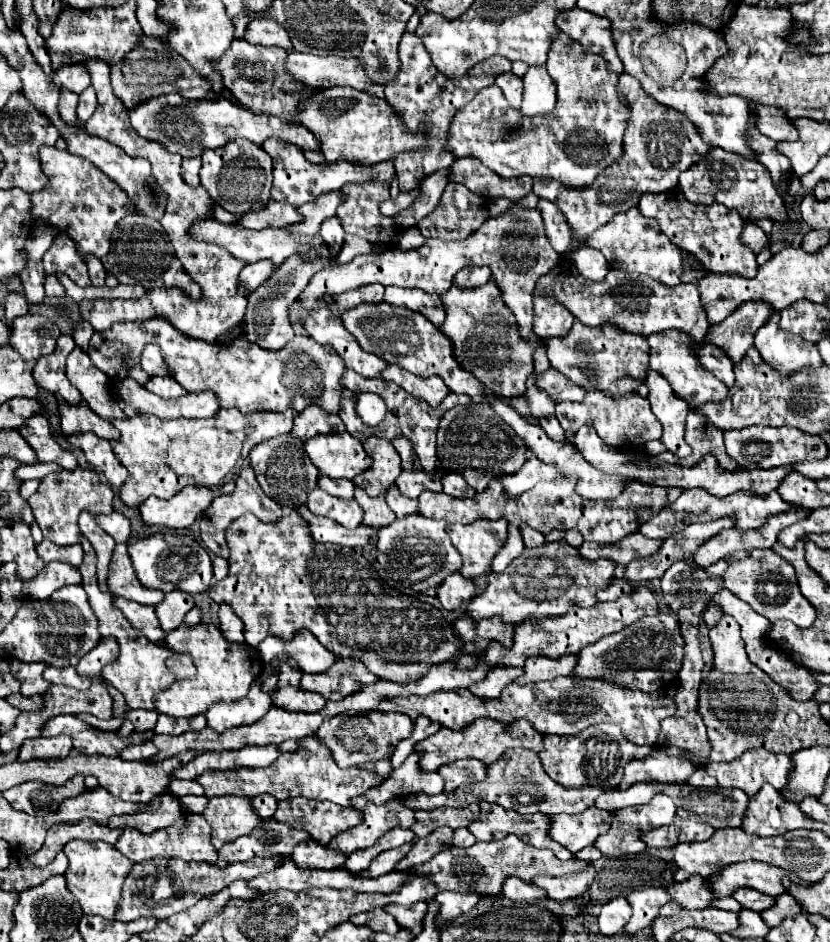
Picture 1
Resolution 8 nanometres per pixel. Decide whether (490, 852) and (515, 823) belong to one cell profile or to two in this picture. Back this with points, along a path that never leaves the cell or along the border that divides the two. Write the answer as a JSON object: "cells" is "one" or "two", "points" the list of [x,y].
{"cells":"two","points":[[478,841],[490,842],[503,839],[508,835],[516,835],[524,843],[529,843],[532,847],[545,850]]}

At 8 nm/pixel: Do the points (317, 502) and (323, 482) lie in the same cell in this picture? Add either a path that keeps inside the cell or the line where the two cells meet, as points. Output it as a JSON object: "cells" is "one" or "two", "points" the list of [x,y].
{"cells":"two","points":[[317,488],[323,489],[324,491],[327,491],[328,493],[335,495],[336,497],[341,497],[342,499],[354,498]]}

